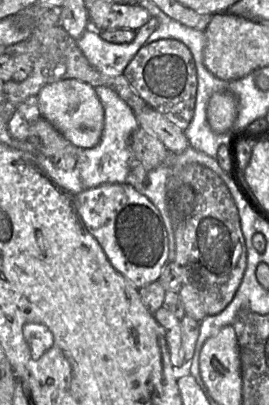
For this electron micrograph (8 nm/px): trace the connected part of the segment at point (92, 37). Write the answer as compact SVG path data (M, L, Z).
M151 17L146 24L136 30L132 42L115 44L103 40L100 33L89 26L76 42L94 68L108 76L119 76L157 27L158 20Z

